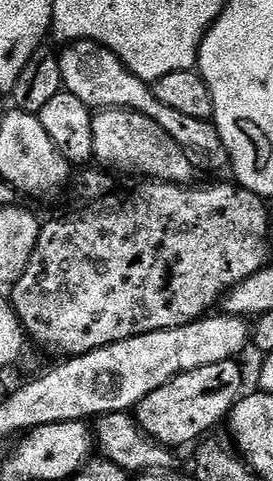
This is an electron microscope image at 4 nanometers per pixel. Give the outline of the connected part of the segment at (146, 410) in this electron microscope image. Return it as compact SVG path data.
M238 359L226 360L225 362L213 362L213 366L201 366L197 370L189 370L185 374L177 374L165 386L153 390L133 409L135 421L142 426L143 431L148 436L152 436L158 444L163 444L166 448L180 450L186 444L194 445L202 441L208 435L210 428L215 428L219 423L226 421L237 401L243 399L245 389L243 389L243 372L239 369Z

